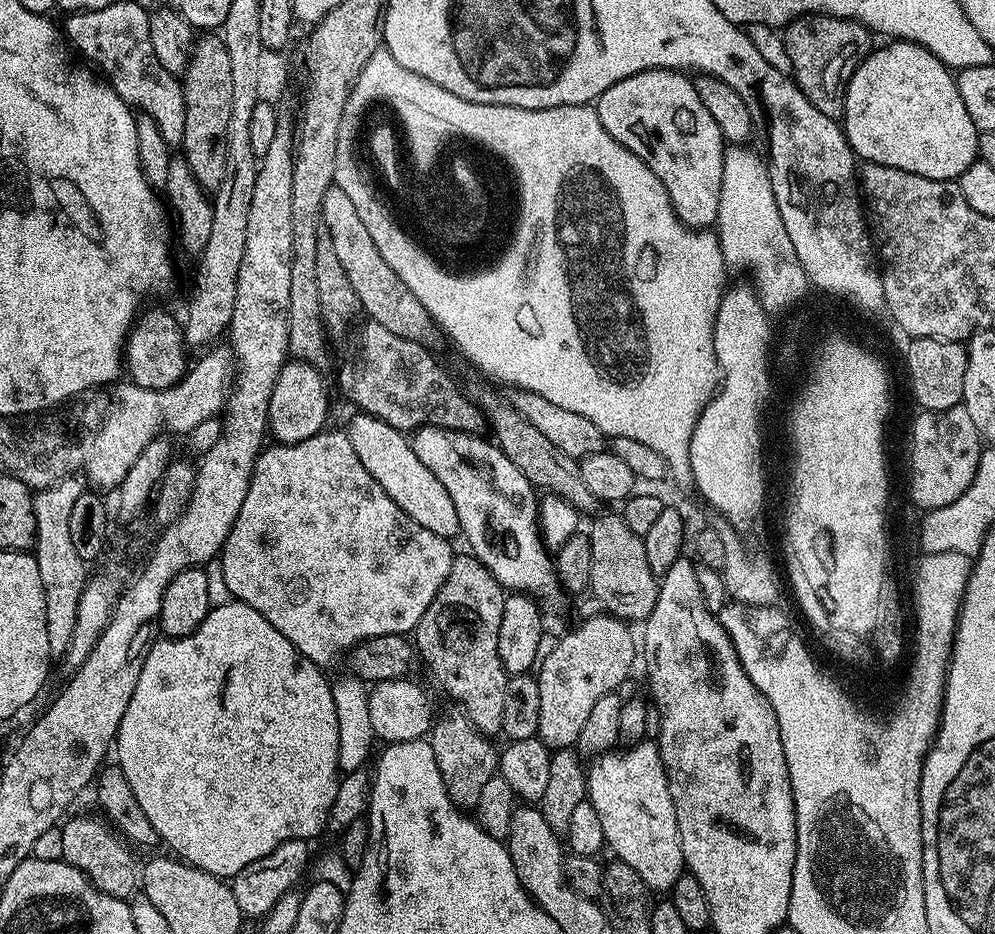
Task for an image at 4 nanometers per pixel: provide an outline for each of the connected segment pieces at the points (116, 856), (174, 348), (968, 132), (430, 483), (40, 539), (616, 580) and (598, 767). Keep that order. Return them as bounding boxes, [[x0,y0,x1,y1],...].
[[62,816,138,900],[122,308,190,390],[842,39,978,180],[346,414,460,538],[32,474,90,658],[587,515,660,622],[586,742,685,893]]

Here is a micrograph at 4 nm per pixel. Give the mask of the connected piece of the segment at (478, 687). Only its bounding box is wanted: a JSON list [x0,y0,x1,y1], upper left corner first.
[414,554,510,738]

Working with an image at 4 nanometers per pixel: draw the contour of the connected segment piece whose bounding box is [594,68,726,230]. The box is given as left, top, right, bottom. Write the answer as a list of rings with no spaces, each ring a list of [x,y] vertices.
[[[655,68],[634,74],[630,78],[622,78],[622,82],[614,82],[610,90],[606,90],[597,100],[594,107],[606,134],[614,138],[626,150],[630,150],[666,186],[666,194],[672,203],[676,216],[687,228],[708,230],[716,223],[718,202],[722,190],[722,170],[724,169],[724,149],[726,141],[718,130],[718,122],[710,118],[706,106],[702,106],[702,98],[698,98],[698,90],[685,73],[670,68]]]

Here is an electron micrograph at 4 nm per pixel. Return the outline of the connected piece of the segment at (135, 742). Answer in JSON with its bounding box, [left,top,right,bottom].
[114,602,340,878]

